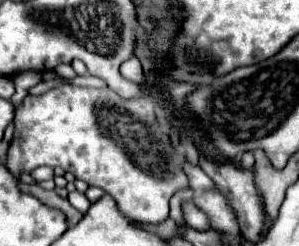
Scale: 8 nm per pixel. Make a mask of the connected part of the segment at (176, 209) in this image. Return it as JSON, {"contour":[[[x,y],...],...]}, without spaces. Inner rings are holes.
{"contour":[[[186,189],[186,191],[176,193],[176,195],[170,199],[170,217],[172,217],[180,227],[186,227],[186,221],[184,221],[184,217],[182,217],[182,201],[188,199],[188,197],[192,197],[192,195],[194,195],[194,191],[192,191],[192,189]]]}

